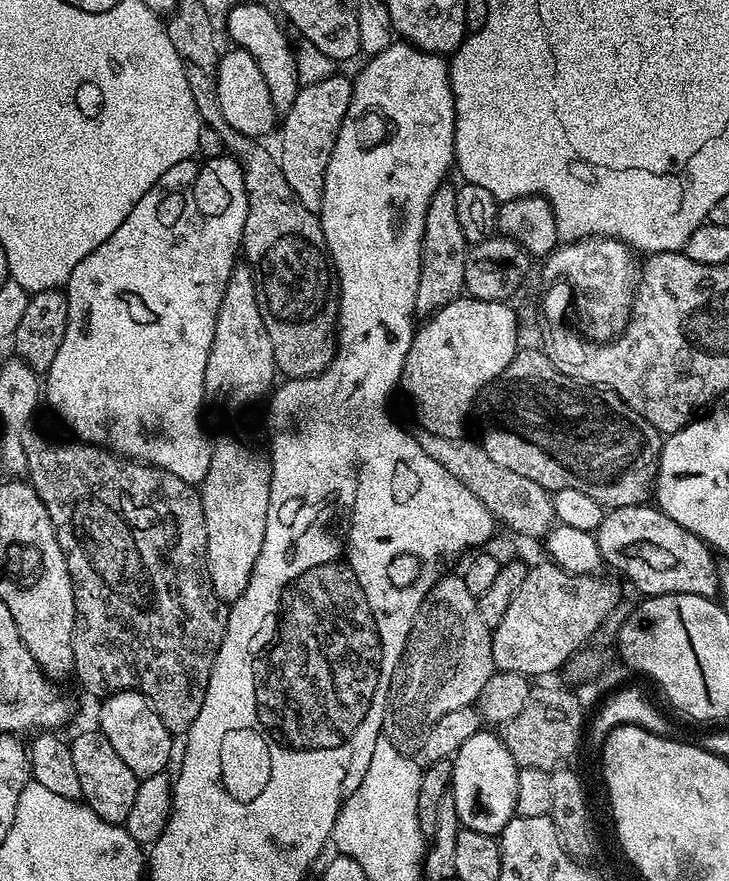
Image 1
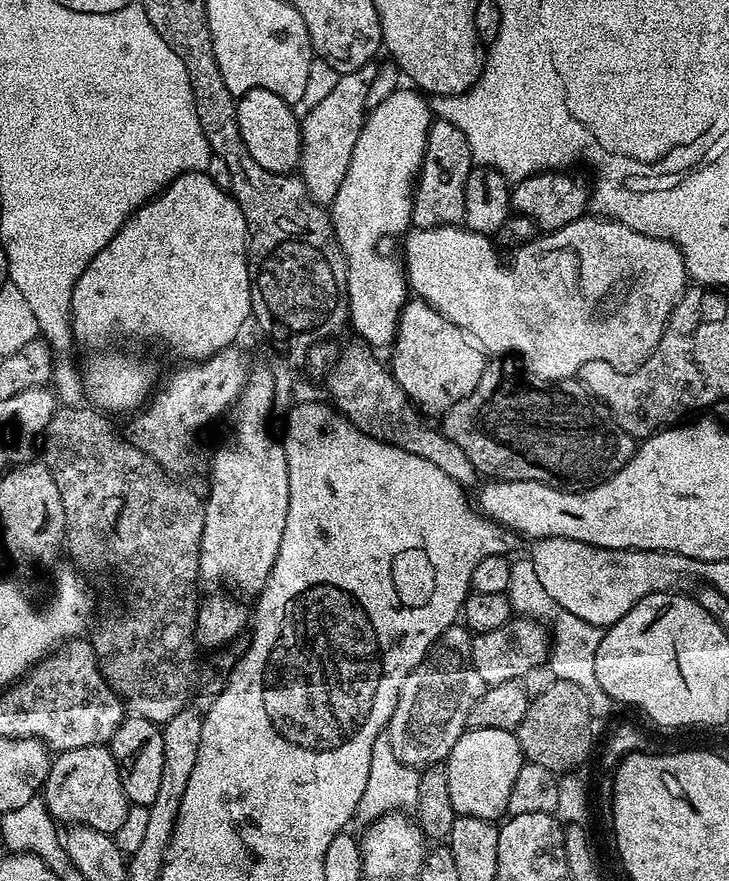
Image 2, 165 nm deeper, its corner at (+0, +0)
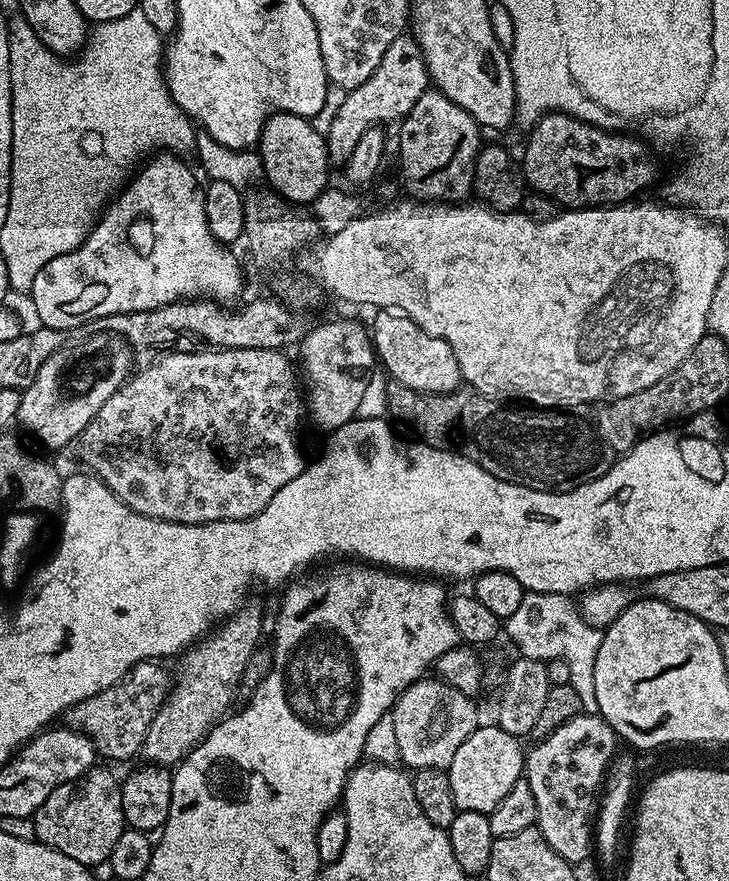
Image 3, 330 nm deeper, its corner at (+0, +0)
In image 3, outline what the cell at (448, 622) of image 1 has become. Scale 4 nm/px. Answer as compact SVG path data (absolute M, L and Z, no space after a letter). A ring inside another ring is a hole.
M421 678L402 692L392 706L398 754L409 769L442 768L454 762L454 750L478 727L473 697L454 690L439 678Z

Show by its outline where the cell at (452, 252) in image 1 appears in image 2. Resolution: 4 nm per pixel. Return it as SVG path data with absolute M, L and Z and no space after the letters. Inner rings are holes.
M433 119L428 137L426 138L426 154L420 167L420 175L416 177L416 186L412 194L412 223L413 229L418 228L451 228L465 223L466 210L466 178L474 167L470 154L470 142L466 142L466 134L458 130L450 122Z

